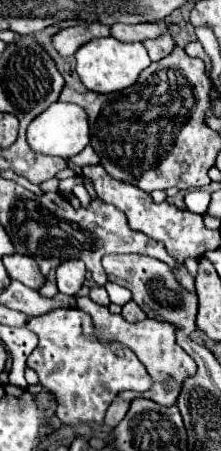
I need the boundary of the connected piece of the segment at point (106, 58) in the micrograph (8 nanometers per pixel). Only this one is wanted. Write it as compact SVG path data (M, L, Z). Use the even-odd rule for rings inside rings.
M113 36L91 40L89 44L85 44L77 50L75 58L77 58L77 74L79 74L81 82L85 84L85 88L93 90L93 92L101 92L101 94L119 92L119 90L133 86L137 82L139 74L151 64L147 50L141 42L125 44L125 42L117 42Z

